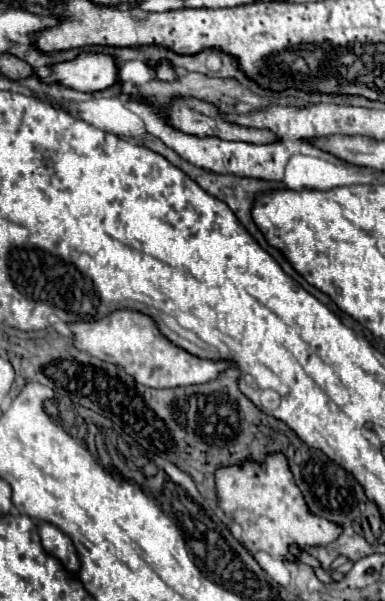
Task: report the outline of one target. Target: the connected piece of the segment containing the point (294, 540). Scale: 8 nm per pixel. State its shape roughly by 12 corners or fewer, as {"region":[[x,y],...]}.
{"region":[[282,454],[216,470],[252,550],[294,560],[340,526],[312,516]]}

